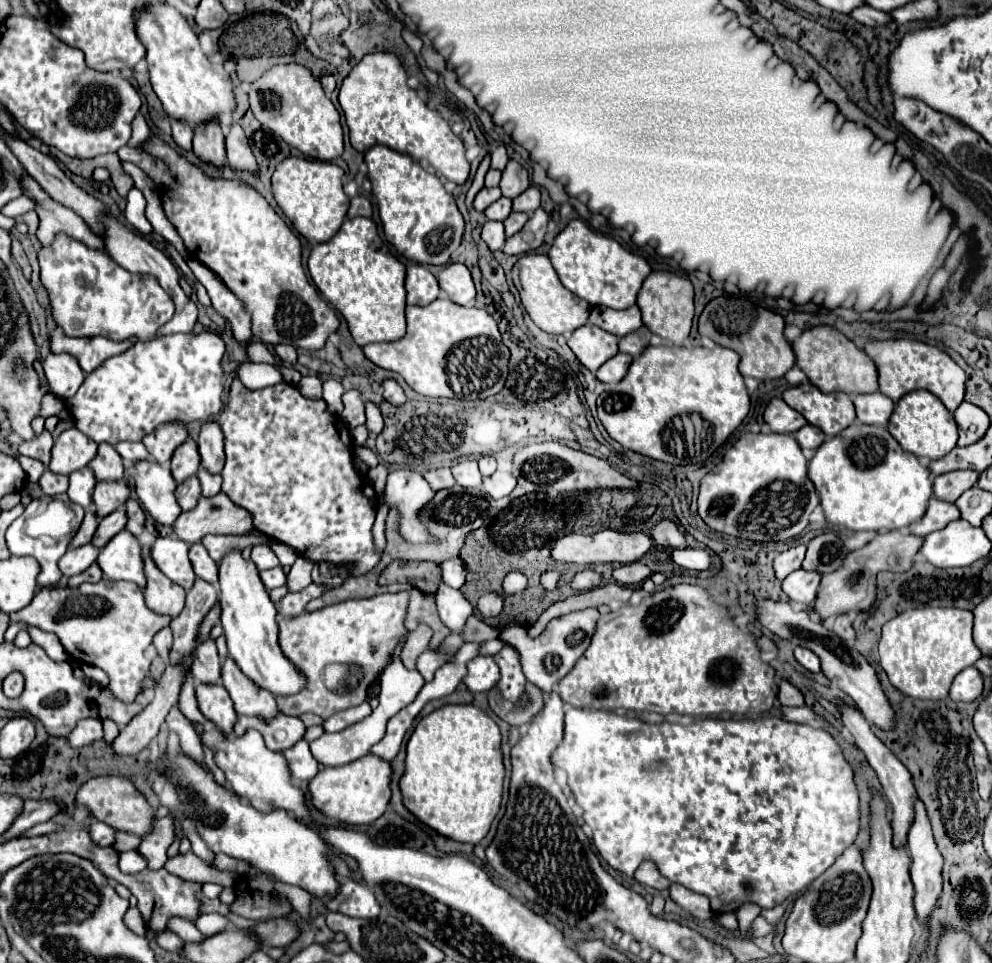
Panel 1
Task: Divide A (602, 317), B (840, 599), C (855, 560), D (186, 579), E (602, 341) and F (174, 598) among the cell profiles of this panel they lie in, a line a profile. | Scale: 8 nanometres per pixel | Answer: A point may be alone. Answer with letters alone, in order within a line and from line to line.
A
B C
D
E
F

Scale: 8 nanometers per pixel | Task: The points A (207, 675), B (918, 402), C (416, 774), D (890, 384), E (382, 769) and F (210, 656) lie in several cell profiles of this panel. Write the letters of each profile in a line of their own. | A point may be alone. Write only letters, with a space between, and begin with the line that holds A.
A F
B
C
D
E

